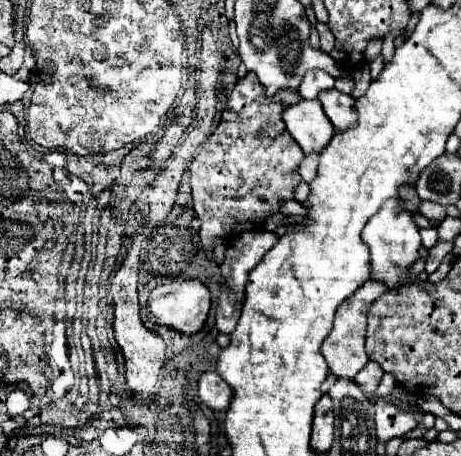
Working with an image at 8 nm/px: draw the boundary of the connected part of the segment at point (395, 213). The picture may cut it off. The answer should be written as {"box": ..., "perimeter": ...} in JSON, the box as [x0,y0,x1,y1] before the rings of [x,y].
{"box":[363,197,421,287],"perimeter":[[[393,197],[393,199],[387,199],[381,211],[369,219],[369,223],[363,229],[363,241],[371,251],[371,279],[373,281],[387,283],[389,287],[397,287],[405,283],[405,277],[407,277],[405,269],[419,259],[421,235],[415,223],[417,215],[419,211],[409,211],[401,197]]]}

